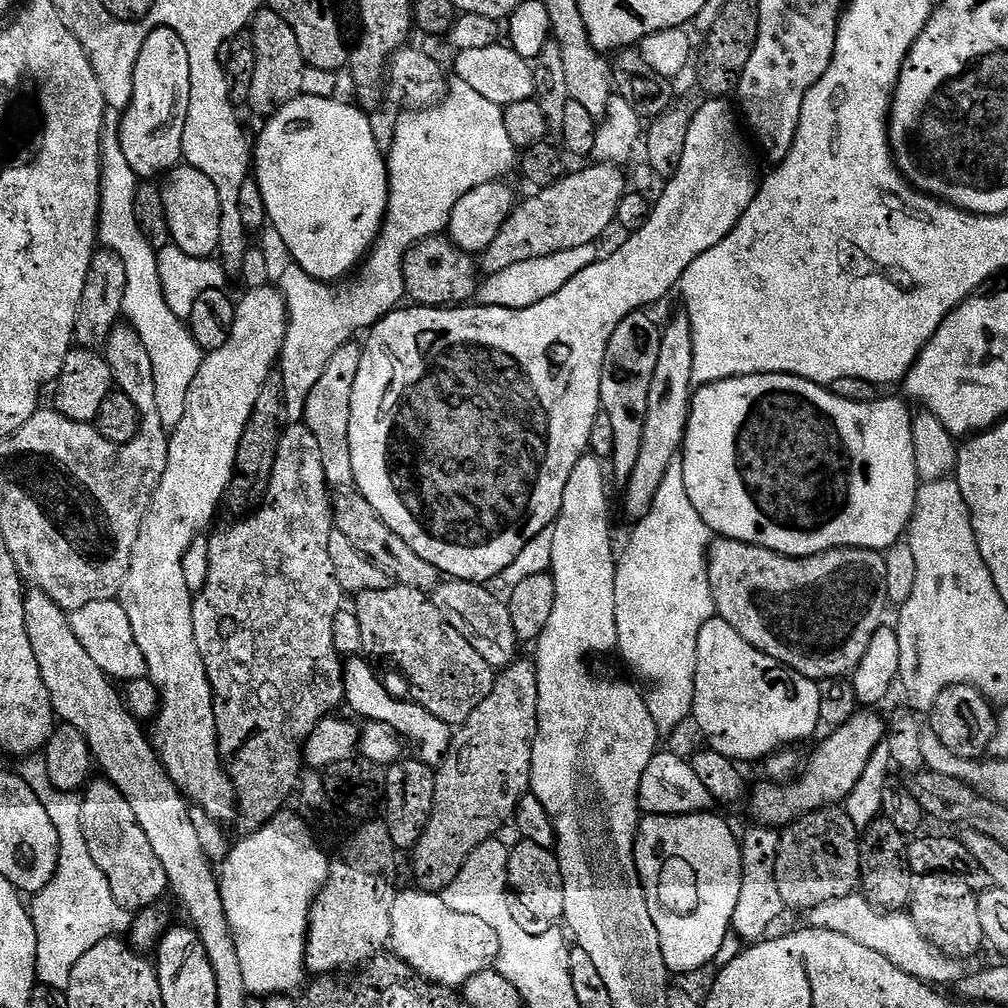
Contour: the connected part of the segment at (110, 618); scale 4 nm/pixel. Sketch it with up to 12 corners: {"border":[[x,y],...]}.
{"border":[[119,599],[71,613],[74,638],[116,682],[147,673]]}

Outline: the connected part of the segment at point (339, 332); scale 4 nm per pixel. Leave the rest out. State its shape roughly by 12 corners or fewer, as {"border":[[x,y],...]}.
{"border":[[453,79],[404,110],[358,280],[294,262],[278,371],[289,424],[334,354],[403,303],[408,248],[517,167],[503,107]]}

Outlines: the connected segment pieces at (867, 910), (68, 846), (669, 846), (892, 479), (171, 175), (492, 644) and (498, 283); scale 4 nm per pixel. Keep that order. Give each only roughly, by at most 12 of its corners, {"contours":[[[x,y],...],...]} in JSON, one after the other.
{"contours":[[[863,894],[806,914],[924,984],[956,986],[963,959],[936,947],[907,911]],[[21,759],[60,847],[30,904],[43,987],[67,991],[99,942],[133,913],[110,894],[80,825],[81,797],[57,790],[46,762]],[[711,811],[649,816],[636,869],[669,973],[732,931],[740,840]],[[781,372],[697,387],[686,494],[717,537],[884,552],[913,413]],[[184,162],[163,177],[171,243],[220,251],[218,186]],[[449,579],[431,598],[493,668],[520,641],[507,601],[477,581]],[[595,243],[518,262],[479,285],[486,308],[525,308],[596,263]]]}

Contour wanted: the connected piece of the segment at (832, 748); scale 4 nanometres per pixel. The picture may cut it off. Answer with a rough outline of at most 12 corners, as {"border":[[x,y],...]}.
{"border":[[885,717],[831,729],[799,778],[764,782],[753,821],[843,805],[885,741]]}

